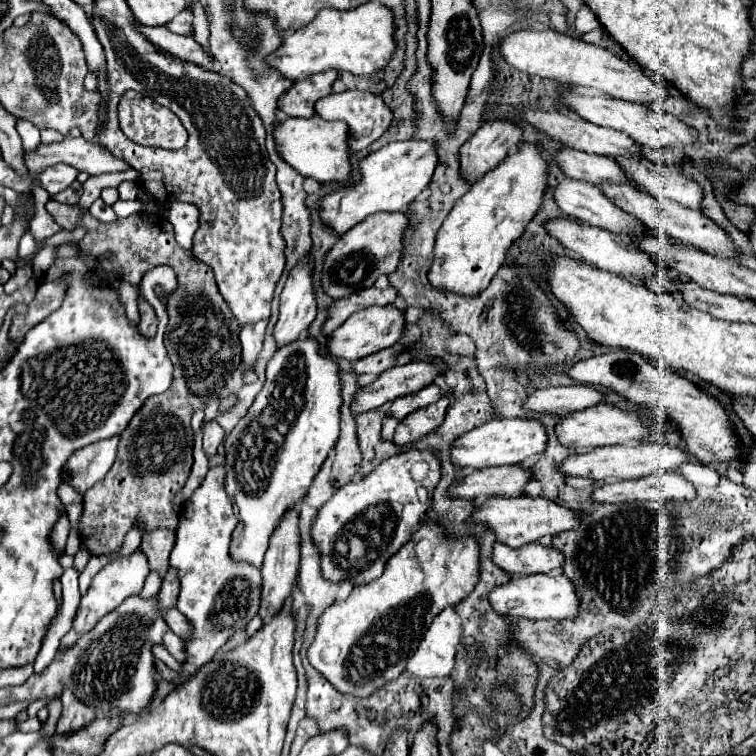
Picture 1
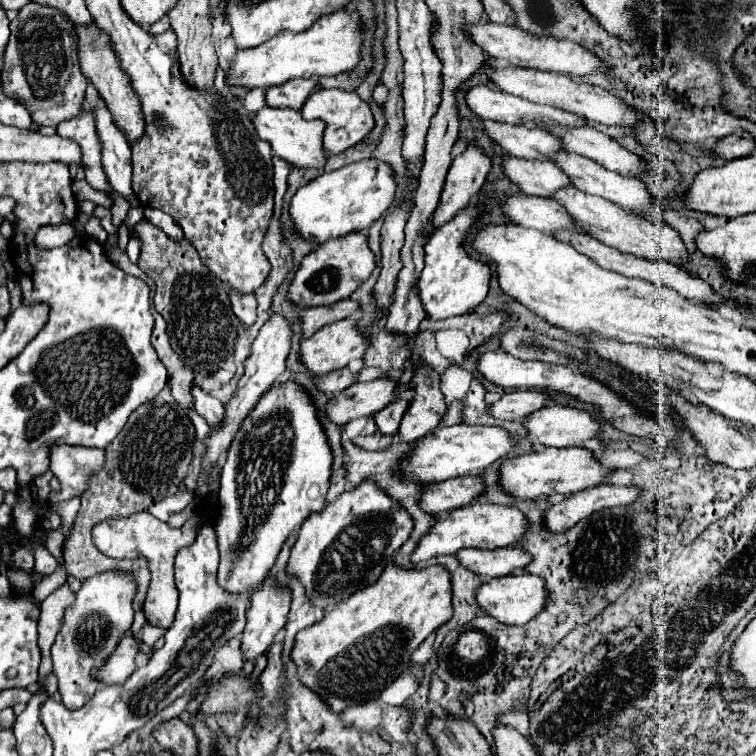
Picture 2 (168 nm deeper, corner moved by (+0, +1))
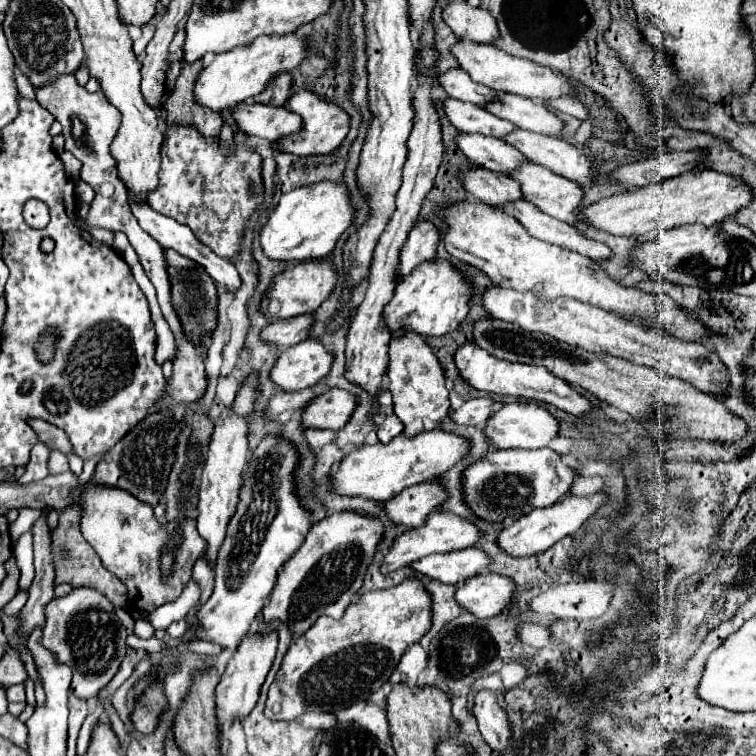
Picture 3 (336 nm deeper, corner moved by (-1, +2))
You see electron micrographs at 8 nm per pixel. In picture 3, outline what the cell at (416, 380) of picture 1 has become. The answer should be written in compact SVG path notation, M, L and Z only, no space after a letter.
M328 389L314 397L302 411L302 427L306 429L342 429L356 407L356 397L342 389Z

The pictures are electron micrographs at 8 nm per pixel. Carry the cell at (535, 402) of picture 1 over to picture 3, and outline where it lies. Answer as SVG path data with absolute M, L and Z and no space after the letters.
M470 399L466 403L462 403L462 407L458 407L456 411L452 411L450 419L458 425L472 425L472 427L482 427L488 417L490 417L490 409L492 409L494 401L492 399Z

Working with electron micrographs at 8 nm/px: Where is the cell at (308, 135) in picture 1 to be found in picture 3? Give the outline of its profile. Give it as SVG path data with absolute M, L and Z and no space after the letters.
M238 103L232 107L232 117L242 133L256 135L268 141L278 141L284 135L302 129L302 121L286 107L270 107L260 103Z

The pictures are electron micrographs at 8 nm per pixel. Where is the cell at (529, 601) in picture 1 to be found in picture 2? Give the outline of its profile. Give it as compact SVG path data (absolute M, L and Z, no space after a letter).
M527 572L493 578L477 590L477 602L483 608L483 612L497 618L503 624L527 624L545 608L547 600L549 590L545 590L545 580Z

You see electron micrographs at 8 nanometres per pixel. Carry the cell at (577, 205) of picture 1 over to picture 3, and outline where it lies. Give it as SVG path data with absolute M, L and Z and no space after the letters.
M458 133L456 147L476 165L486 169L508 173L526 159L518 149L496 137L486 137L482 133Z

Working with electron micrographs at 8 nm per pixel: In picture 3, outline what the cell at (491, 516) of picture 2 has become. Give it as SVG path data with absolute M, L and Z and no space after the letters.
M434 511L434 513L430 513L426 517L426 521L420 527L408 529L400 537L396 537L396 541L390 547L390 551L384 555L380 569L396 571L400 567L410 565L412 561L418 561L418 559L430 555L430 553L450 553L450 551L456 551L456 549L466 549L466 547L472 547L478 537L480 537L480 533L470 521L460 519L460 517L452 515L452 513Z

